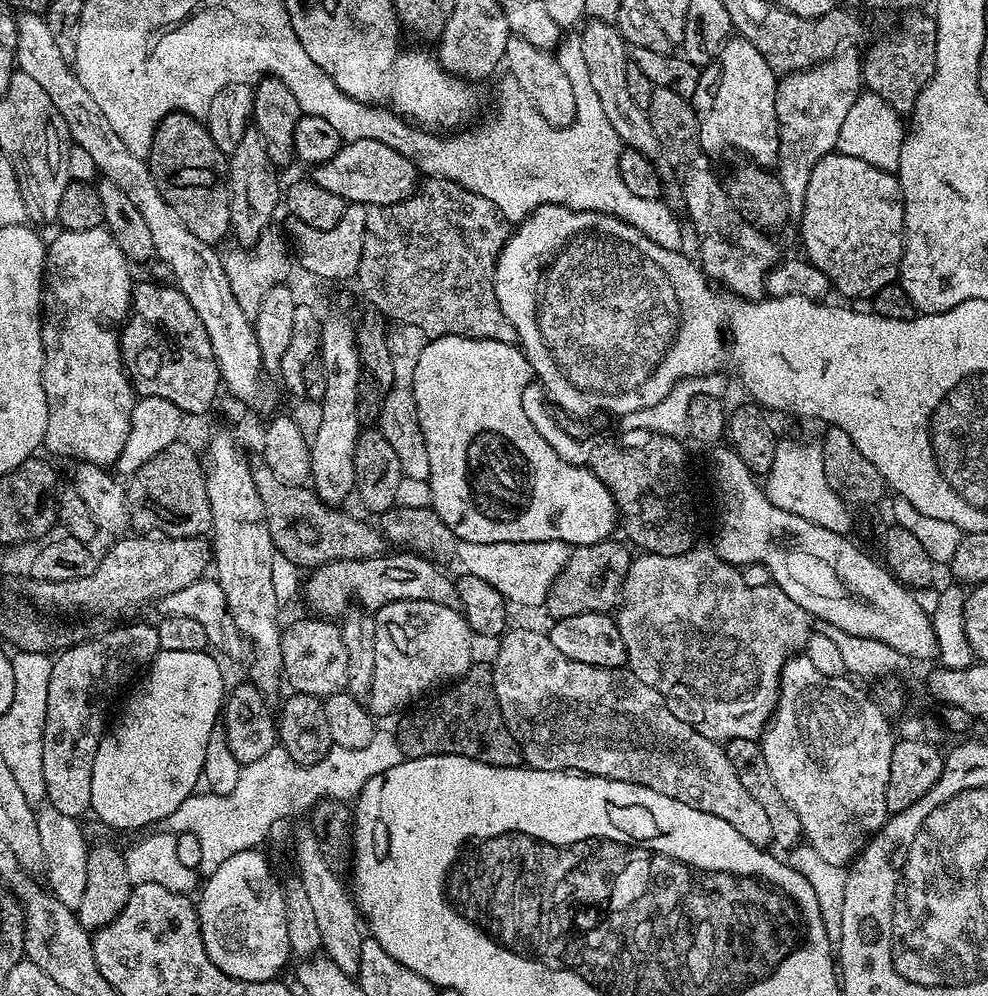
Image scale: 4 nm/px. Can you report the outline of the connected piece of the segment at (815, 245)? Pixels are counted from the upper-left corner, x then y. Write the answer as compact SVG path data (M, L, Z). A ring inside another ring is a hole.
M834 151L829 156L824 156L814 166L810 174L810 182L806 186L806 202L803 212L799 213L800 220L800 240L804 243L803 255L812 266L817 267L822 274L828 276L831 287L842 295L849 296L852 300L871 301L873 296L878 294L886 286L897 283L900 274L900 263L904 257L904 199L900 193L899 179L891 171L870 166L870 162L862 162L862 158L850 158L846 154Z

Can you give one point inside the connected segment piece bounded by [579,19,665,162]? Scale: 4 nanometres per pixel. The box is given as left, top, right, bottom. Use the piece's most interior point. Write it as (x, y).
(607, 57)

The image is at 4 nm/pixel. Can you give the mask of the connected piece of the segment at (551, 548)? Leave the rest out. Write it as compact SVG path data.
M547 540L546 542L466 542L459 541L456 546L455 563L460 563L465 573L474 578L482 578L482 582L490 582L494 590L504 596L509 605L521 604L524 608L536 608L545 603L553 582L562 574L566 562L572 556L572 548L563 544L561 540Z

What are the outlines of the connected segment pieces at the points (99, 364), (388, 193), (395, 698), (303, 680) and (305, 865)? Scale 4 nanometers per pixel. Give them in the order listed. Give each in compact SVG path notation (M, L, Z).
M101 226L77 232L57 231L52 244L47 245L43 261L44 291L40 333L44 347L44 389L48 403L48 425L43 447L52 452L81 452L83 459L101 466L119 461L130 434L132 407L137 393L124 369L120 357L120 327L132 311L134 279L128 257L122 254L118 242Z
M362 138L341 143L338 154L330 162L317 164L311 169L310 178L318 186L338 194L345 202L367 206L386 206L410 198L418 190L418 169L406 154L394 150L377 140Z
M403 600L390 602L375 609L376 629L374 630L374 682L372 692L366 697L366 707L373 717L395 717L414 701L435 689L439 680L452 682L466 675L474 663L472 640L474 633L457 609L447 608L429 600Z
M328 618L311 619L296 620L283 629L280 638L283 679L292 692L327 698L347 689L346 645L342 642L339 623Z
M304 822L297 826L296 833L292 836L292 844L296 847L296 864L300 867L298 879L302 882L302 886L306 886L310 906L316 915L323 955L332 960L346 975L355 977L360 970L366 928L362 923L353 893L345 881L344 884L340 881L343 879L322 854L322 846L318 846L318 838L314 834L311 823Z

